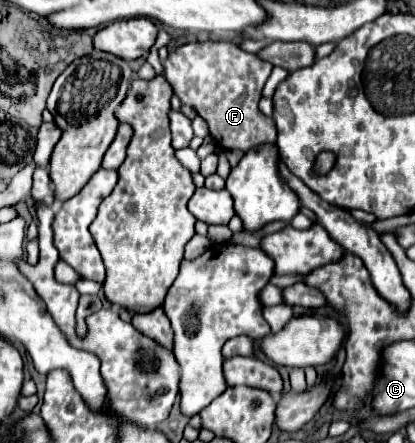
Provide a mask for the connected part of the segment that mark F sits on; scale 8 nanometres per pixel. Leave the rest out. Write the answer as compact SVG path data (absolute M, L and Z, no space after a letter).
M191 42L185 44L181 48L177 48L173 54L169 54L169 58L165 60L165 78L171 84L173 92L179 96L179 100L191 108L195 108L195 112L207 122L211 136L215 138L215 142L219 144L219 148L223 150L251 150L259 144L265 142L275 142L277 140L277 130L275 130L275 122L273 118L267 118L259 112L257 102L261 98L261 90L271 74L271 64L263 62L261 58L257 58L255 54L243 52L237 44L233 42Z

